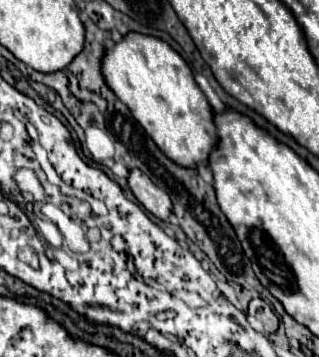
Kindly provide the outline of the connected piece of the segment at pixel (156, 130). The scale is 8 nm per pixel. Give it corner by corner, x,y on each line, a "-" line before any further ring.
129,31
121,41
105,47
101,73
107,87
129,107
133,117
169,159
183,163
183,167
195,167
199,161
207,163
207,151
215,143
211,105
197,87
191,67
169,43
153,35

